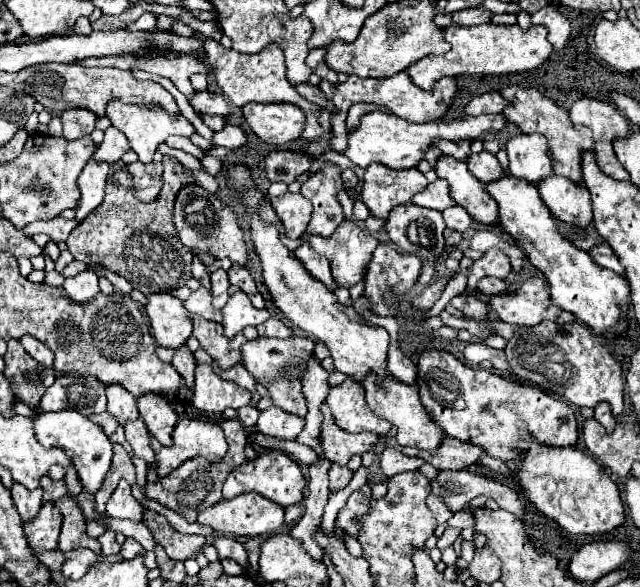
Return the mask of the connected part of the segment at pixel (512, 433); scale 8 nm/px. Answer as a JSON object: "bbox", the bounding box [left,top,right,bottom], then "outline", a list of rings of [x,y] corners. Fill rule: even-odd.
{"bbox":[418,351,578,461],"outline":[[[426,351],[418,357],[418,391],[428,415],[446,435],[484,447],[490,457],[522,461],[530,443],[574,447],[578,425],[574,411],[534,385],[502,379],[486,369],[472,369],[446,351]]]}

